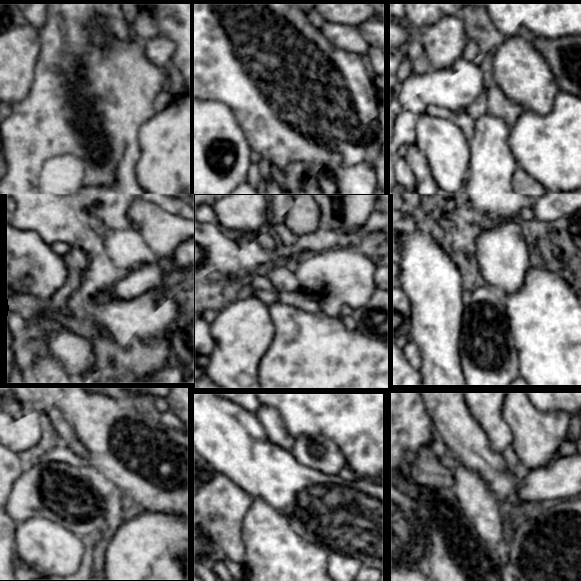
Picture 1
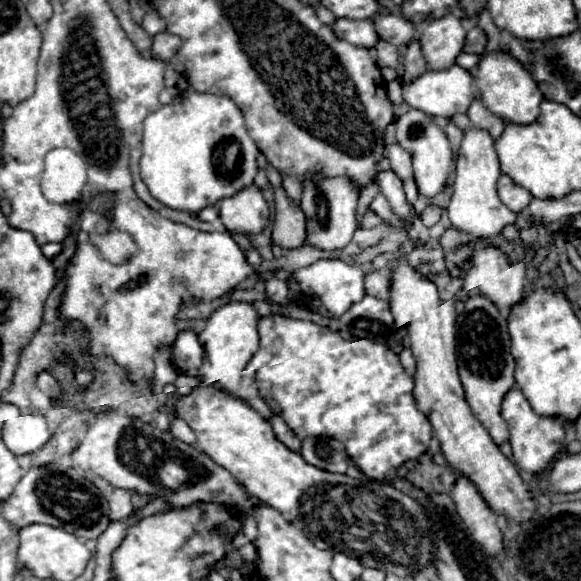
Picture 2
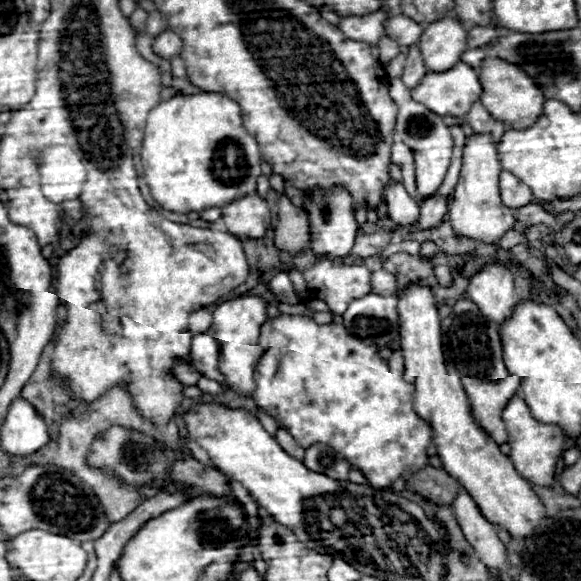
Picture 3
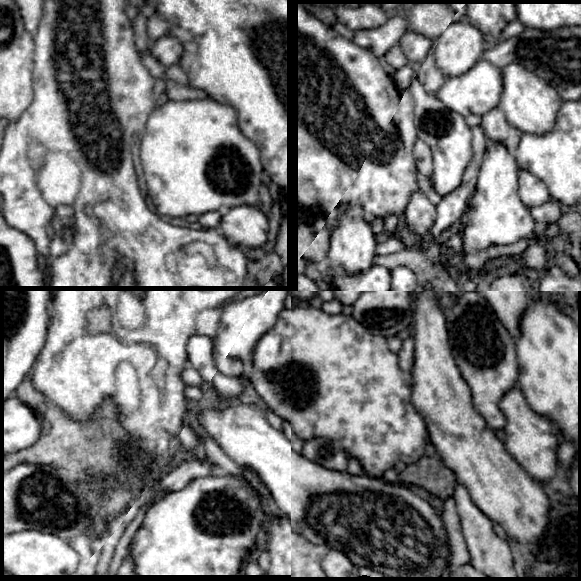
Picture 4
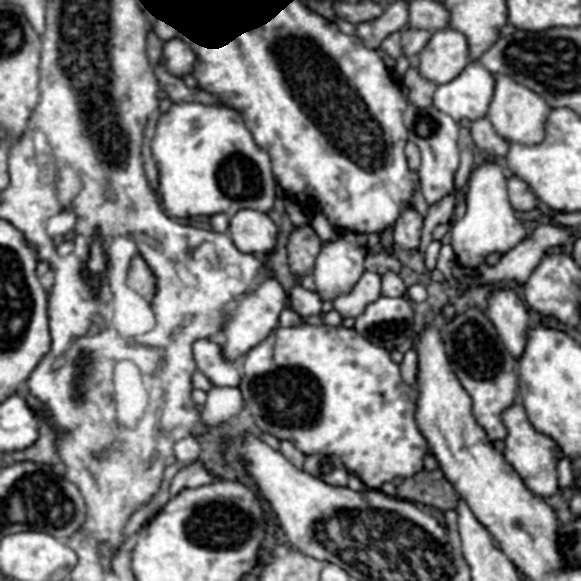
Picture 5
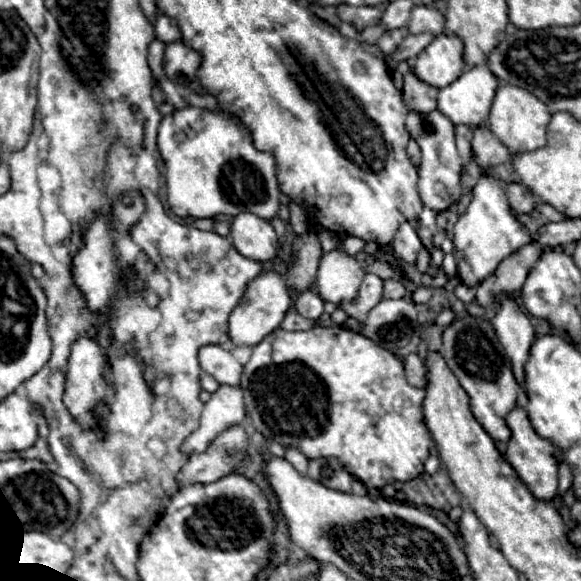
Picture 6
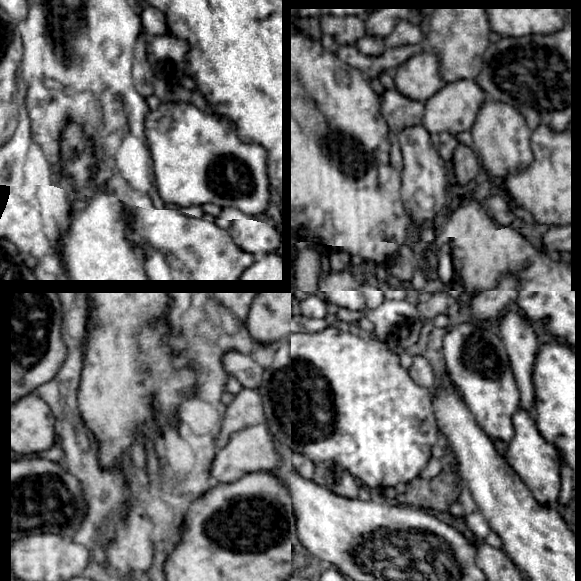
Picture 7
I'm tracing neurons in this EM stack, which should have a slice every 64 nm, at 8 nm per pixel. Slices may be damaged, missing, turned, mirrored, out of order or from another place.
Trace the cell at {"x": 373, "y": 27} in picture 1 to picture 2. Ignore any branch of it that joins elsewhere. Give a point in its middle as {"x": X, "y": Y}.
{"x": 393, "y": 29}

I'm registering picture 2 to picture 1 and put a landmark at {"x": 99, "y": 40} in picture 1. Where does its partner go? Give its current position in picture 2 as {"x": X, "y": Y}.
{"x": 104, "y": 33}

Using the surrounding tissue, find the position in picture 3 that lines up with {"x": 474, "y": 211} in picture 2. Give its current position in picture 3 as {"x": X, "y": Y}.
{"x": 475, "y": 208}

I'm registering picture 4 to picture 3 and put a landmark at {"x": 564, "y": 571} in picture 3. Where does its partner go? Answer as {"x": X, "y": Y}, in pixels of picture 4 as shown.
{"x": 559, "y": 559}

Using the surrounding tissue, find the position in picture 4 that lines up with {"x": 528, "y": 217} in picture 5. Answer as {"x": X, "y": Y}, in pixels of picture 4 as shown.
{"x": 540, "y": 214}

